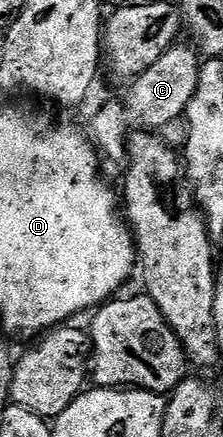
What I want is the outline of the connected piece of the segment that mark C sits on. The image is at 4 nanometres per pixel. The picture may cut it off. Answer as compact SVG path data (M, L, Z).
M193 47L169 48L159 60L152 62L144 74L129 85L130 97L123 104L106 104L94 116L88 135L103 157L118 164L127 159L126 145L139 130L160 130L168 122L181 117L192 102L198 85L200 56Z

